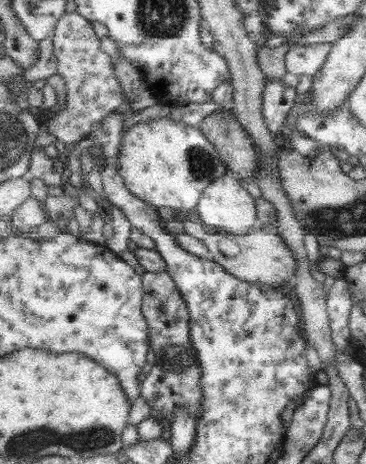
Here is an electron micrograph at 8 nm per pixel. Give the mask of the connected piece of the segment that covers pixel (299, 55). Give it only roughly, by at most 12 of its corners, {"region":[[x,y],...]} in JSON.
{"region":[[331,43],[294,46],[285,67],[314,76],[333,50]]}

